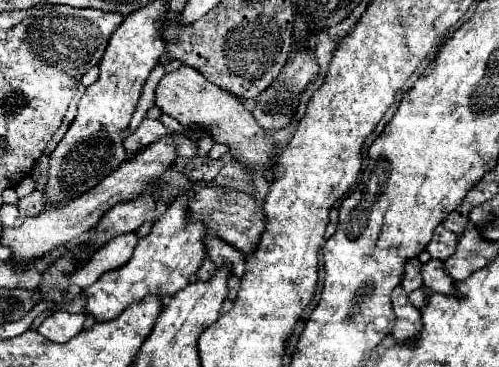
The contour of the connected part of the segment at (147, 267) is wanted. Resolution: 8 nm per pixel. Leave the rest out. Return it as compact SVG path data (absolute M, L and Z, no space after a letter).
M178 197L152 225L152 231L138 241L132 259L124 267L104 273L104 277L100 277L94 285L84 289L86 313L92 315L98 323L112 321L128 305L140 303L140 299L148 295L172 297L176 291L184 289L206 257L206 249L202 243L206 227L202 223L186 223L186 217L188 197Z

